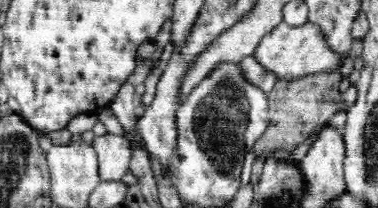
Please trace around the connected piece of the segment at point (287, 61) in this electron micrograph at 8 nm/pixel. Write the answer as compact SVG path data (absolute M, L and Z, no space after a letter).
M284 21L261 39L252 56L263 69L275 74L278 80L285 81L291 81L305 74L315 73L315 71L340 67L345 58L345 56L337 56L337 54L329 52L329 48L325 48L322 34L317 25L305 23L298 27L292 27Z

